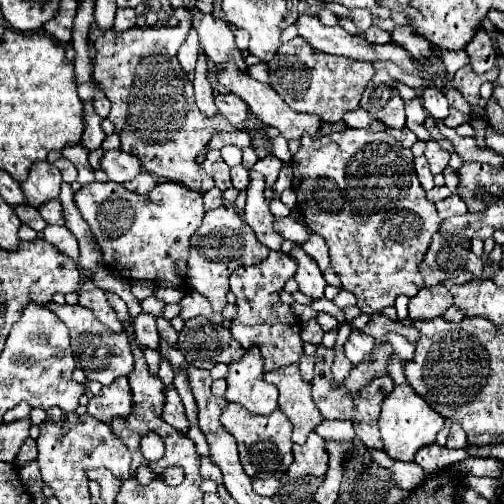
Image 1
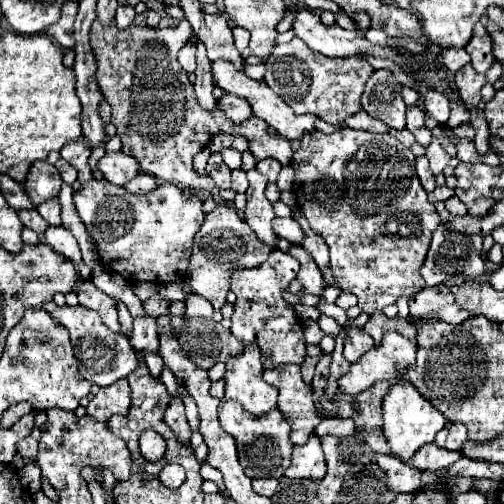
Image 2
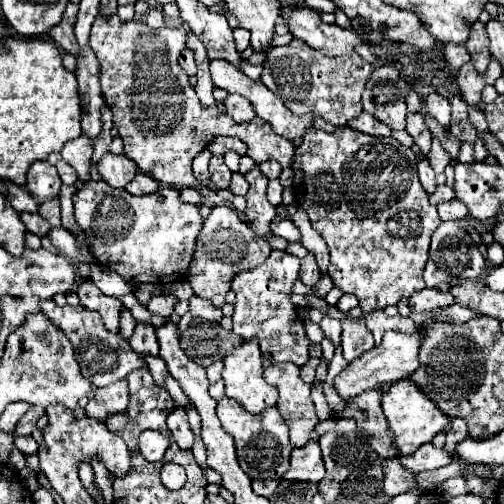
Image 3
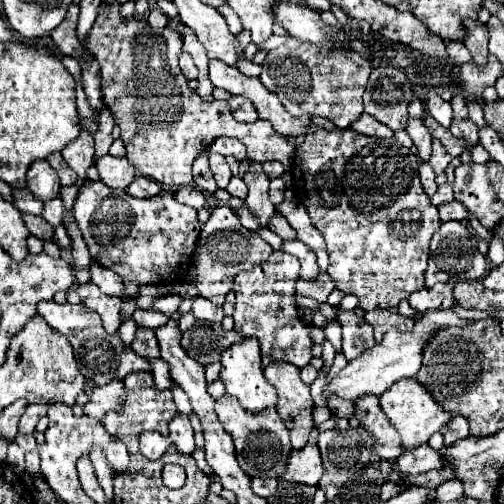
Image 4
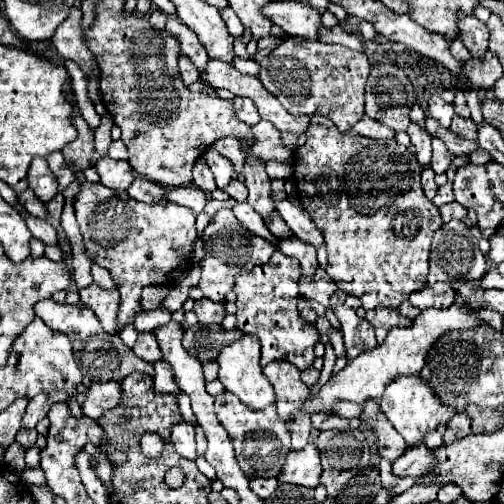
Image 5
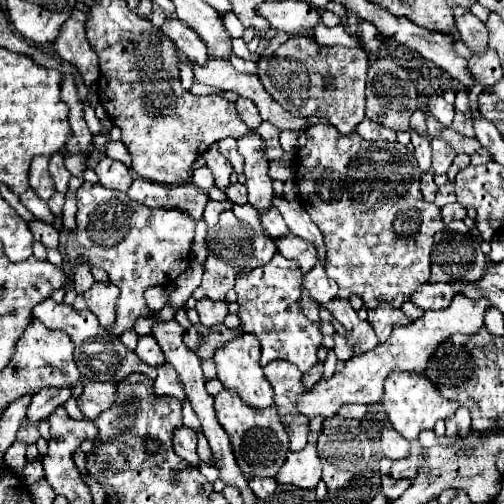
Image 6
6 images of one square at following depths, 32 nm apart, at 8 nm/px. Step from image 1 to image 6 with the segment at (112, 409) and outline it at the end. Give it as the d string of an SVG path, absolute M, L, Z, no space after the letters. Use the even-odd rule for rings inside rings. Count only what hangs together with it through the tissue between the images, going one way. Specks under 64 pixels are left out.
M86 382L84 392L78 398L78 404L86 418L96 420L96 416L100 416L104 410L116 404L116 396L118 390L112 382Z

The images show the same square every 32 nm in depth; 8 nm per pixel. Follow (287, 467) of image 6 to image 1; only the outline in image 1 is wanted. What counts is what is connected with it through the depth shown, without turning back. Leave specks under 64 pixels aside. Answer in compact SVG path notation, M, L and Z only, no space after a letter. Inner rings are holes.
M312 432L306 444L294 444L294 462L288 468L288 476L324 476L328 470L328 450L326 440Z

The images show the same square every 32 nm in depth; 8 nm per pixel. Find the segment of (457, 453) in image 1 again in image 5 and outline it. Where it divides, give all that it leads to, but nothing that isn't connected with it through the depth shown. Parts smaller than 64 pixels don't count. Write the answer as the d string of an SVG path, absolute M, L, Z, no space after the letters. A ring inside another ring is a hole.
M416 444L416 448L408 448L394 464L394 476L422 476L430 472L436 464L434 452L426 444Z

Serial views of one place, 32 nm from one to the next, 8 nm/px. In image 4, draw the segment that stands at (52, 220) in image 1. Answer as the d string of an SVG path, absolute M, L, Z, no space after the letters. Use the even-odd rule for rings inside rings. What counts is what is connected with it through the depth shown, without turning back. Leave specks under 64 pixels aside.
M60 196L44 202L42 216L44 216L52 226L60 226L60 224L62 224L62 200L60 200Z

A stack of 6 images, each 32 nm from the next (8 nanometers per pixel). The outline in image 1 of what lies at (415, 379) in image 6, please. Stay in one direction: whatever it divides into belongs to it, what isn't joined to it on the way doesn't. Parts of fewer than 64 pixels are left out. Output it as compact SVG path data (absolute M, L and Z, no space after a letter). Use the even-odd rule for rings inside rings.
M402 384L396 386L384 400L378 426L384 442L384 452L394 460L412 460L418 448L436 442L436 434L444 428L444 418L434 408L428 408L428 404L424 404L424 400L412 392L410 384Z

